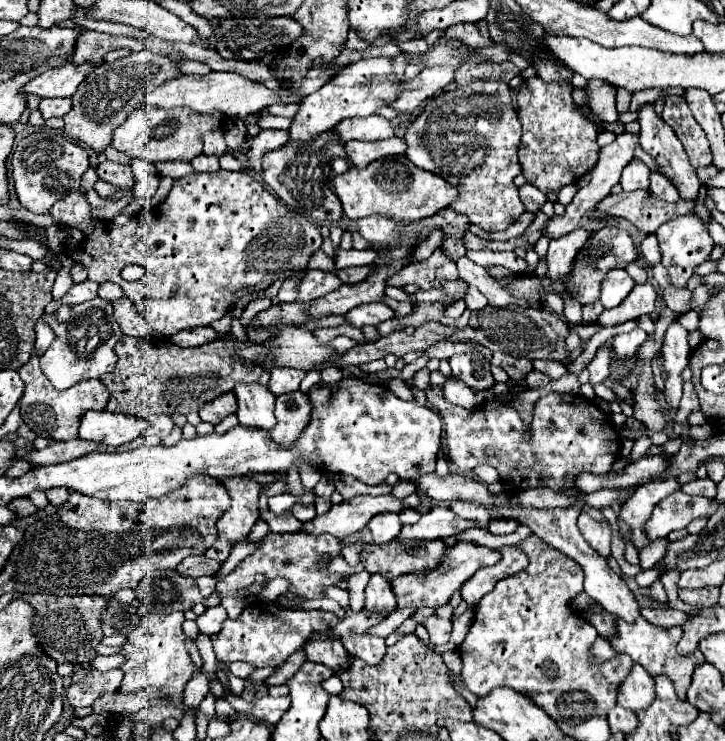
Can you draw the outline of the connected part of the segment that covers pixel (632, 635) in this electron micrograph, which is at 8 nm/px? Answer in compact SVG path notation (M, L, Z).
M637 617L637 621L631 625L631 623L625 623L625 621L619 621L617 623L617 635L611 641L613 649L617 653L625 653L631 657L633 663L639 663L643 665L653 677L657 675L667 675L675 689L677 689L677 695L679 699L685 699L685 691L691 683L691 675L693 675L693 669L701 663L705 663L705 657L701 651L695 651L687 657L679 655L677 653L677 641L681 639L681 627L671 627L671 629L663 629L663 627L657 627L657 625L651 625L649 621L645 621L643 617Z

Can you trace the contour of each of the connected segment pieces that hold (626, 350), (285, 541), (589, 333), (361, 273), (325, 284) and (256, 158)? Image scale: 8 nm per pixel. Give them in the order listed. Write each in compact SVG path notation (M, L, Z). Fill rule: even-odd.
M639 331L639 333L621 333L617 337L613 337L613 347L617 351L619 357L633 357L639 349L639 345L647 339L647 333Z
M269 533L263 543L259 545L259 549L243 559L235 571L231 571L225 579L223 579L223 585L217 587L217 593L221 597L221 605L227 609L228 618L237 619L243 611L243 605L239 604L240 600L237 597L239 589L245 589L249 585L253 585L253 579L257 573L261 573L263 577L287 577L291 581L291 593L297 593L297 595L303 595L307 599L319 599L323 597L323 589L329 587L329 585L335 585L337 579L341 579L339 575L331 575L325 569L315 569L315 565L321 561L321 555L323 553L329 553L331 559L339 555L339 539L333 537L333 535L309 535L309 533L283 533L283 535L275 535L275 533Z
M568 323L571 328L574 328L581 340L586 340L587 338L591 338L595 333L599 332L603 327L601 325L593 324L590 326L584 326L583 324L573 324Z
M347 267L337 271L335 275L341 279L341 283L359 283L371 273L371 267Z
M305 271L305 279L299 285L297 303L309 303L317 297L323 297L339 287L339 279L327 275L325 271Z
M261 129L255 137L253 137L253 143L251 143L251 151L247 153L249 161L251 161L251 167L253 171L261 173L261 161L263 161L263 155L275 147L283 147L289 139L289 133L283 131L283 129Z

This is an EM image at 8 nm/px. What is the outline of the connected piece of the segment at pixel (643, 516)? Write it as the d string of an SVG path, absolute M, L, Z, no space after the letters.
M675 479L641 485L635 491L635 495L621 507L621 519L631 525L631 529L633 529L633 545L637 549L643 549L645 545L649 545L649 539L643 533L643 525L651 517L653 507L661 499L665 499L667 495L675 493L677 487L679 487L679 483Z

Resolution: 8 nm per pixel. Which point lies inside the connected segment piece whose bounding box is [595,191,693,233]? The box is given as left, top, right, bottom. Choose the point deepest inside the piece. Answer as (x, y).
(647, 213)

